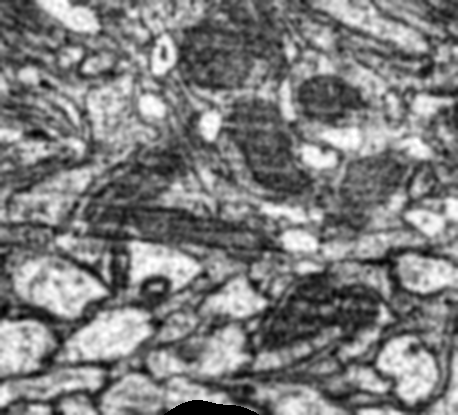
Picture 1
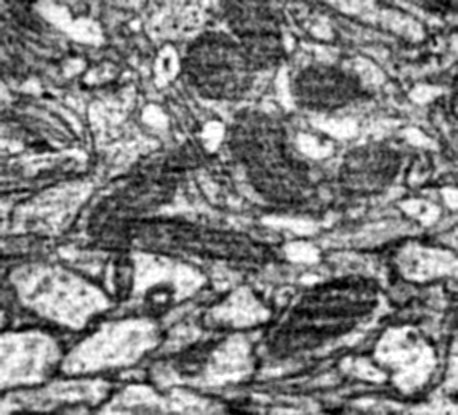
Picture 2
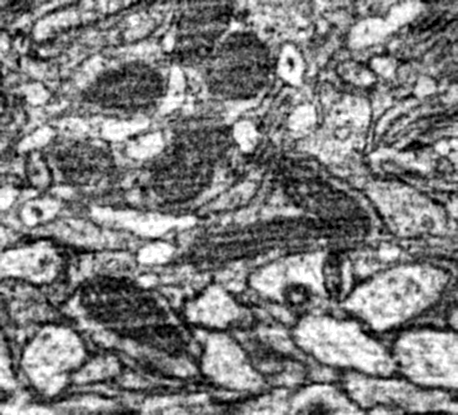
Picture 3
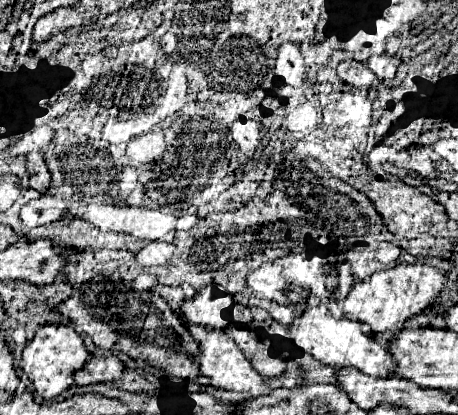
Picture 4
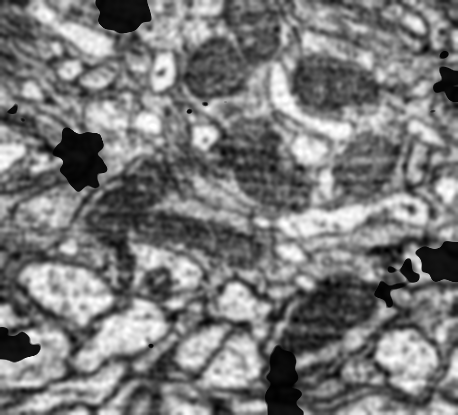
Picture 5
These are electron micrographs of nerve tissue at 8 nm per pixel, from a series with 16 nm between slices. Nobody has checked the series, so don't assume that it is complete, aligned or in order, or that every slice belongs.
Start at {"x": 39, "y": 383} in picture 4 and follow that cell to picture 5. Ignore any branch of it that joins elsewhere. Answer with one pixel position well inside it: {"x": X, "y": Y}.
{"x": 403, "y": 353}

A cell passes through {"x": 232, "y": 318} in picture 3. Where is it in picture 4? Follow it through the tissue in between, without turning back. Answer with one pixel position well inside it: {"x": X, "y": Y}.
{"x": 213, "y": 306}

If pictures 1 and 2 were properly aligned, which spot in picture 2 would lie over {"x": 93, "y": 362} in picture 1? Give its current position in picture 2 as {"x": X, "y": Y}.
{"x": 95, "y": 373}

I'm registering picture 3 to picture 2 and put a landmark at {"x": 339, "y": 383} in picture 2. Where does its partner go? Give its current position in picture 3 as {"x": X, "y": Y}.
{"x": 118, "y": 383}

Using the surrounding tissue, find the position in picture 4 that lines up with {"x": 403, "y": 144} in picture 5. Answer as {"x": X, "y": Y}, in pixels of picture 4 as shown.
{"x": 52, "y": 153}

